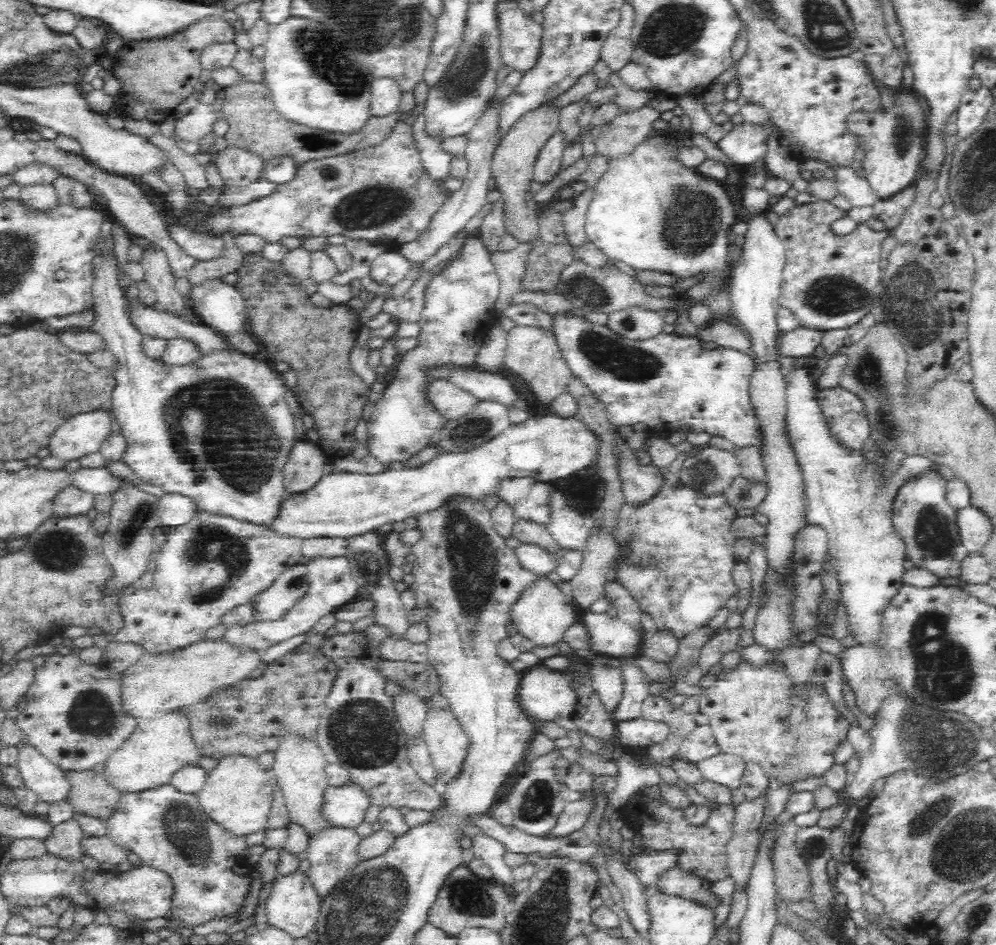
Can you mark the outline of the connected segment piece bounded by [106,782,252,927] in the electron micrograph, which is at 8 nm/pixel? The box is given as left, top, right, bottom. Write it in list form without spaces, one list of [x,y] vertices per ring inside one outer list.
[[[171,782],[134,794],[124,793],[106,824],[112,841],[134,852],[142,863],[170,873],[174,883],[169,908],[172,918],[195,927],[234,916],[242,908],[252,888],[252,874],[240,876],[232,868],[248,846],[243,836],[224,830],[206,817],[195,794],[180,792]]]

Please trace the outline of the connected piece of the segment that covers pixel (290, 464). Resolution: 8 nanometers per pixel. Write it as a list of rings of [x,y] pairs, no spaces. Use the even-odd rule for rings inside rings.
[[[307,439],[294,444],[284,468],[285,487],[289,494],[312,490],[328,471],[324,451]]]

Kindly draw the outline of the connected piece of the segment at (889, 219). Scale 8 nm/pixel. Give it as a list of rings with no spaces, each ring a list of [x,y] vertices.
[[[910,186],[901,192],[896,192],[894,196],[875,202],[872,205],[874,218],[883,222],[889,230],[893,229],[900,224],[902,215],[914,200],[914,196],[916,191],[914,186]]]

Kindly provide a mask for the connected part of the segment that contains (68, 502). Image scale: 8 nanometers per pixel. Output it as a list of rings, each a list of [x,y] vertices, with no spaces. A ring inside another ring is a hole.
[[[68,483],[52,498],[52,514],[54,517],[71,517],[86,515],[92,506],[93,494]]]

